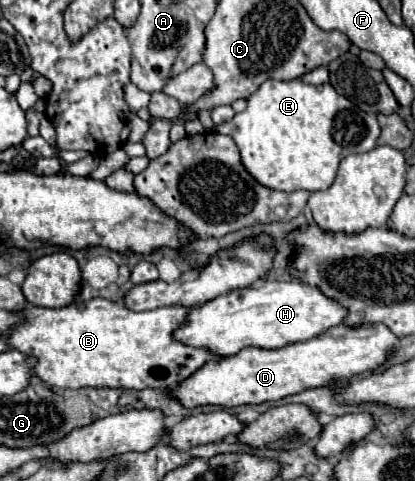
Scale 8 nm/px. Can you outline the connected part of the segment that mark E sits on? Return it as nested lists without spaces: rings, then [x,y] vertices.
[[[267,79],[249,99],[247,109],[237,113],[231,121],[217,127],[219,133],[235,139],[241,151],[241,163],[261,183],[263,187],[277,191],[321,191],[327,189],[337,173],[339,161],[351,153],[365,153],[377,147],[379,139],[379,123],[375,115],[367,115],[357,105],[353,105],[343,95],[333,91],[331,83],[325,85],[309,85],[301,79],[291,81],[275,81]]]

